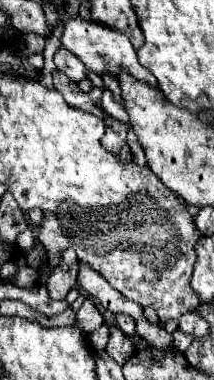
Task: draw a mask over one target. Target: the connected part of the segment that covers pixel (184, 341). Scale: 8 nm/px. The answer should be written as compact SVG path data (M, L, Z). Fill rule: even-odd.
M177 329L172 335L173 346L176 349L179 349L181 353L184 353L194 340L193 337L191 337L190 335L185 335L185 333L181 333L179 329Z

